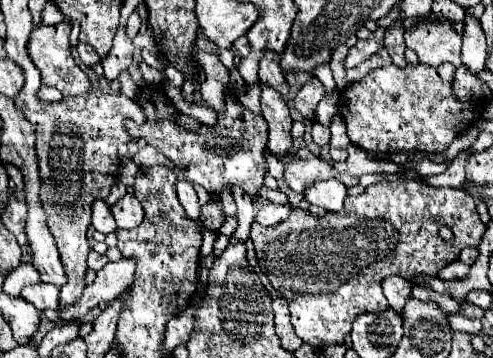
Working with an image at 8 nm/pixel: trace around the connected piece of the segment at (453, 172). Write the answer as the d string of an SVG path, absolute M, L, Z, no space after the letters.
M460 151L444 173L426 177L426 183L432 187L460 187L464 183L464 167L468 165L470 157L472 157L470 151Z

